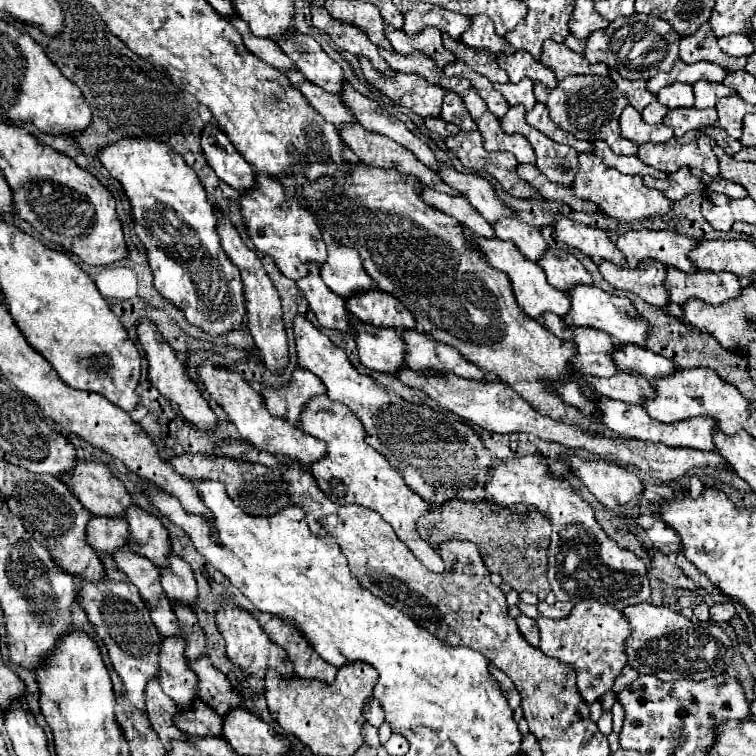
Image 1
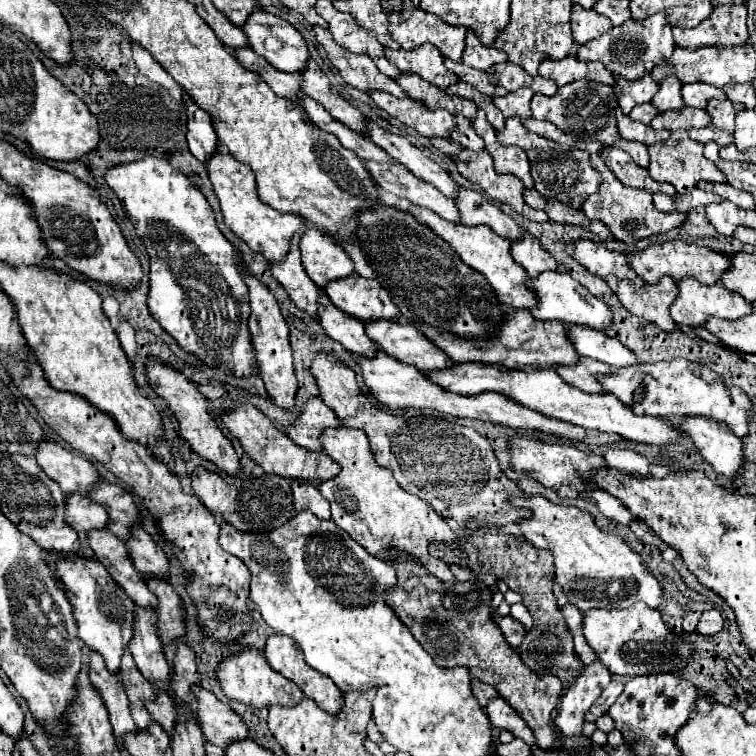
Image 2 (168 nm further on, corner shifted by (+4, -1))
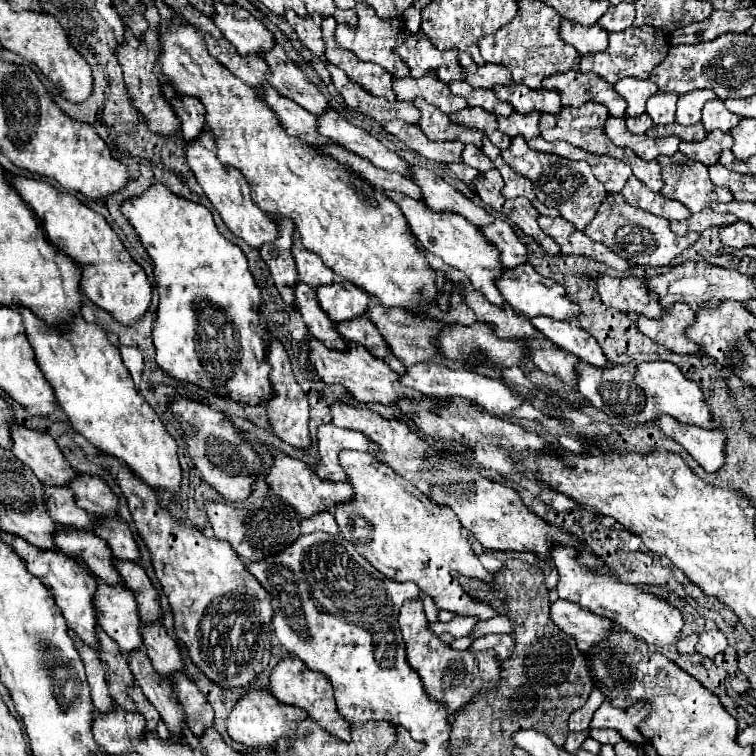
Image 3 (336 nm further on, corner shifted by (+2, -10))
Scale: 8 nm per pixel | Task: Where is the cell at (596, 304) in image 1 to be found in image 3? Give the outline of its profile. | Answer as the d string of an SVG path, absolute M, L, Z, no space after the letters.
M522 264L516 266L514 270L504 270L502 278L496 282L500 294L504 296L504 300L522 316L526 318L536 318L536 316L548 316L554 320L578 320L580 316L580 306L576 302L572 302L566 294L566 288L558 282L554 282L552 278L544 278L540 276L530 264Z

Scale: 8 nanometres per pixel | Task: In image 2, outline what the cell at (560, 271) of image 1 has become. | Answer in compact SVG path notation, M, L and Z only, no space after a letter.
M524 233L518 241L510 243L510 253L514 261L526 269L530 277L540 275L542 271L558 271L556 261L552 261L550 253L544 251L538 243L538 239L532 233Z

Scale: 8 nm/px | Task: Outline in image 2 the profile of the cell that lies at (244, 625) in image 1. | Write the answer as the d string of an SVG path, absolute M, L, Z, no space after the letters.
M246 649L240 651L238 655L228 657L226 661L222 661L216 669L220 687L224 691L224 695L232 701L240 701L244 705L250 705L254 709L264 709L270 705L282 705L282 707L292 707L298 705L304 697L304 693L300 693L300 689L288 681L286 677L282 677L280 673L276 673L264 659L264 655L260 655L254 649Z

